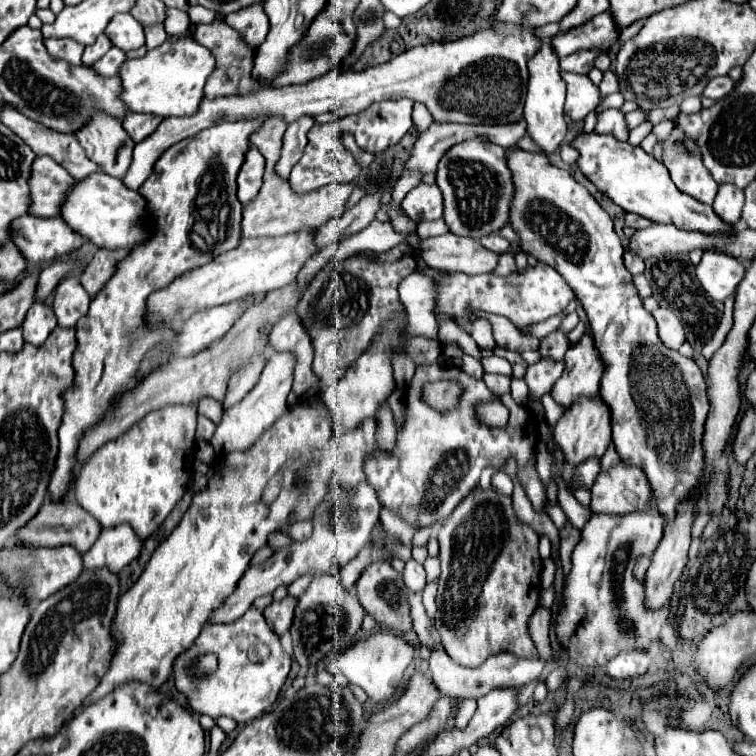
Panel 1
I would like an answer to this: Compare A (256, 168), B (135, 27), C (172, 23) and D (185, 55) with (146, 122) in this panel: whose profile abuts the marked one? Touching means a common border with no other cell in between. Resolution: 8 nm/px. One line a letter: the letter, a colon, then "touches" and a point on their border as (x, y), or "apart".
A: apart
B: apart
C: apart
D: touches (145, 113)

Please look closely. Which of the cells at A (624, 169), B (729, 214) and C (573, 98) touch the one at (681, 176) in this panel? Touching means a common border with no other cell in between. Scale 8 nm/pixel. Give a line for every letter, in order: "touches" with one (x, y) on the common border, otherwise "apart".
A: touches (681, 190)
B: touches (716, 194)
C: apart

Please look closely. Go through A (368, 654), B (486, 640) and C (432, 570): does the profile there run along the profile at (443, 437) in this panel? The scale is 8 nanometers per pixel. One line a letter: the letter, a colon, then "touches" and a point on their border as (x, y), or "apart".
A: apart
B: touches (456, 506)
C: apart

